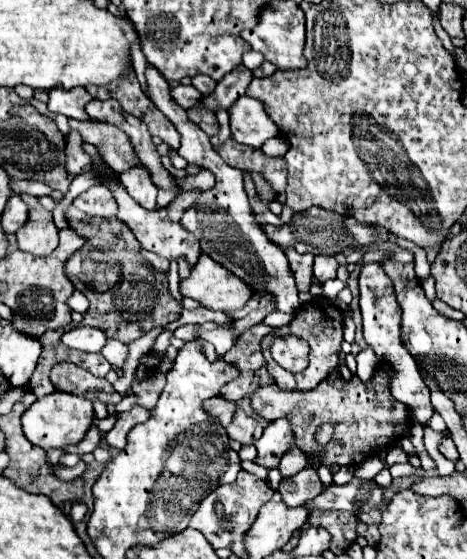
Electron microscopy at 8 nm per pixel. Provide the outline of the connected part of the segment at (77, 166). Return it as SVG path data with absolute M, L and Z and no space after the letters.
M71 130L66 143L66 167L72 175L80 175L86 171L92 171L90 165L90 155L84 153L82 149L82 137L78 131Z

